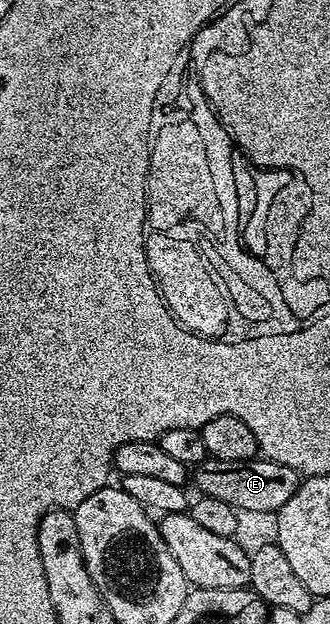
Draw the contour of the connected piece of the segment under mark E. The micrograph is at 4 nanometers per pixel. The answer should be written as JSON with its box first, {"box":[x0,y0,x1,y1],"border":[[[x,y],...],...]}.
{"box":[190,457,302,515],"border":[[[211,457],[200,462],[191,472],[190,479],[196,482],[200,495],[218,497],[218,501],[226,501],[226,505],[236,508],[237,512],[257,511],[264,515],[275,513],[294,497],[300,487],[302,476],[299,471],[286,465],[278,465],[274,461],[257,457],[246,461],[222,461]]]}

